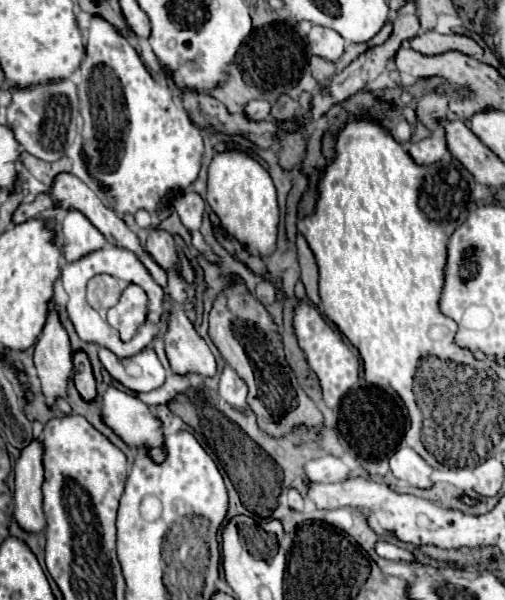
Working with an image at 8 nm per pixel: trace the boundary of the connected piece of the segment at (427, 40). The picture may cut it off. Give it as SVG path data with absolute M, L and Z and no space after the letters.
M426 31L414 39L410 39L410 47L422 55L442 55L448 51L460 51L464 55L476 55L482 47L464 35L440 35L436 31Z

